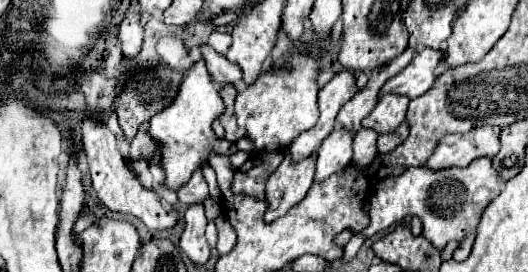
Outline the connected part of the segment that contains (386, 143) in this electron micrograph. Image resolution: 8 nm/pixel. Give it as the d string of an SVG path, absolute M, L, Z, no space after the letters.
M402 123L392 135L378 135L376 139L376 149L378 153L386 153L386 151L392 151L394 147L398 147L404 139L408 137L408 123Z

